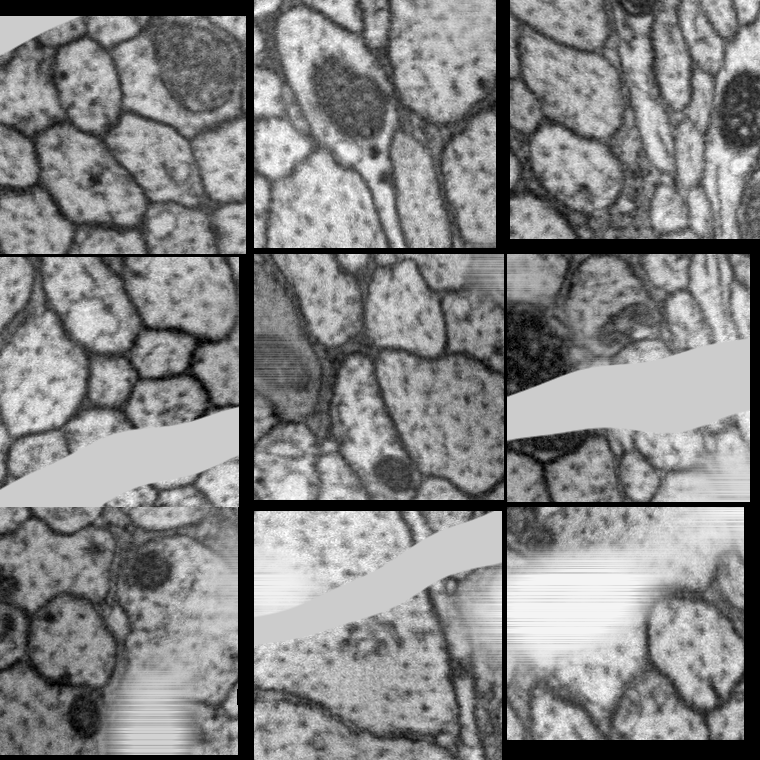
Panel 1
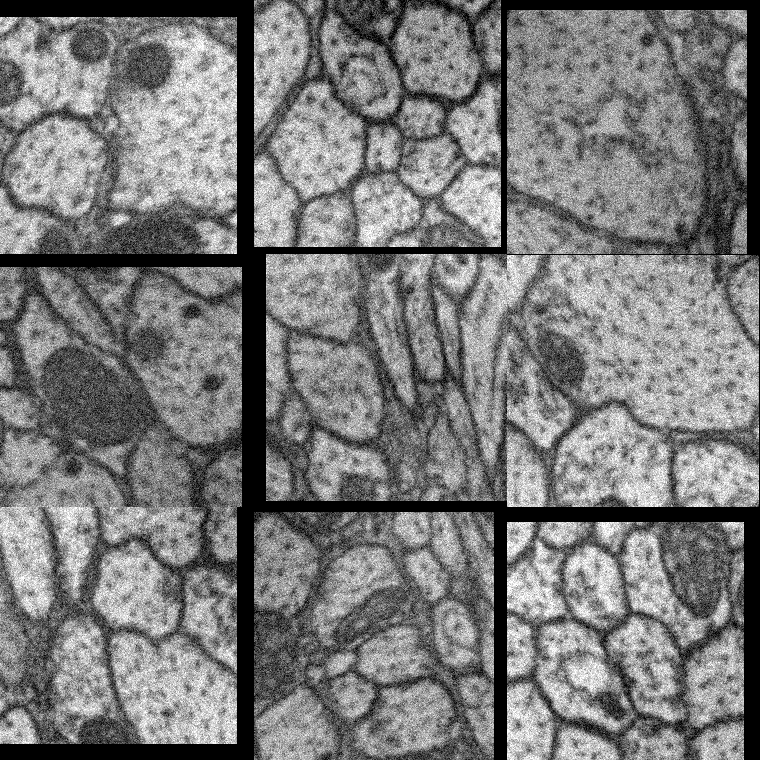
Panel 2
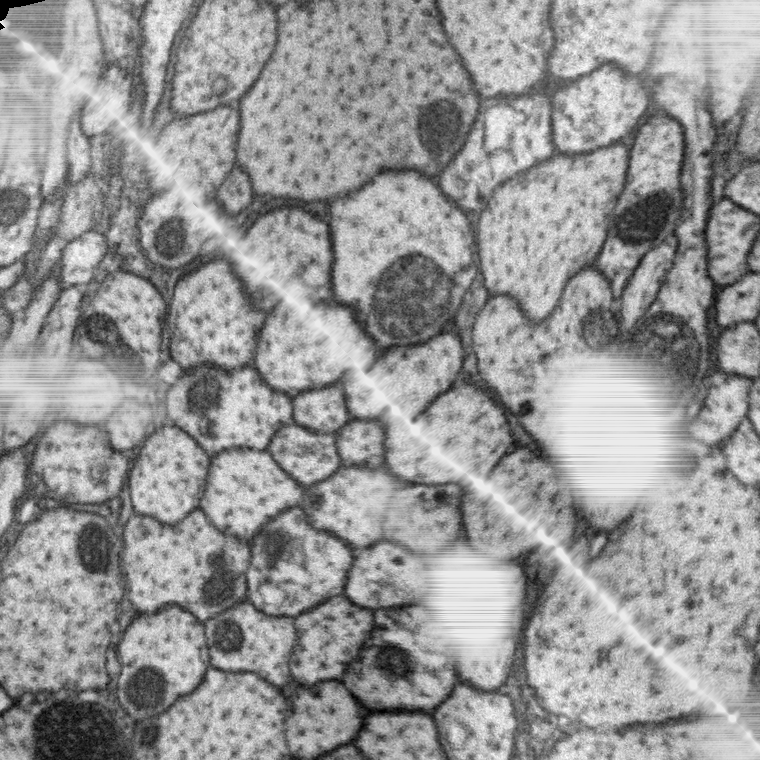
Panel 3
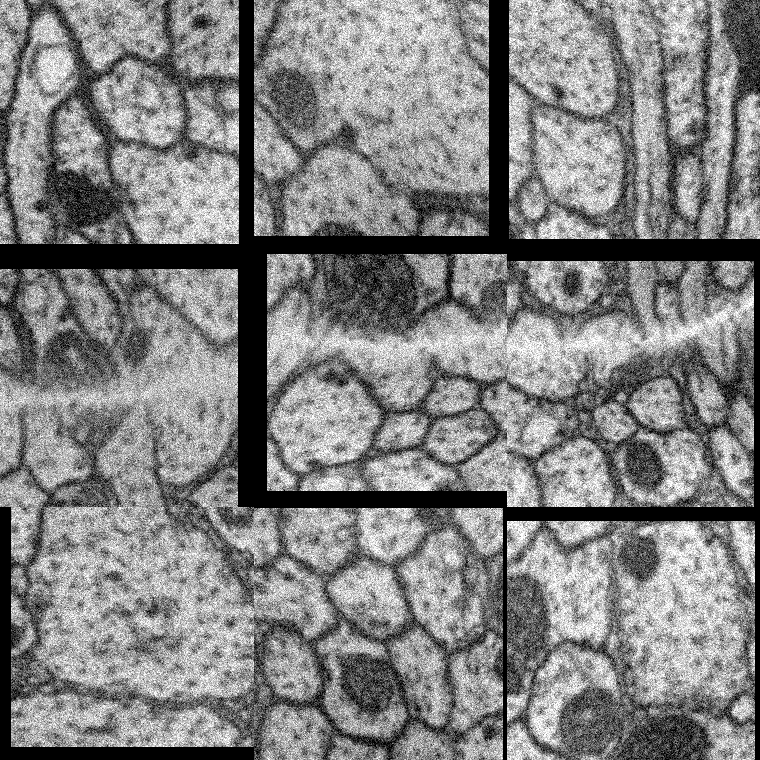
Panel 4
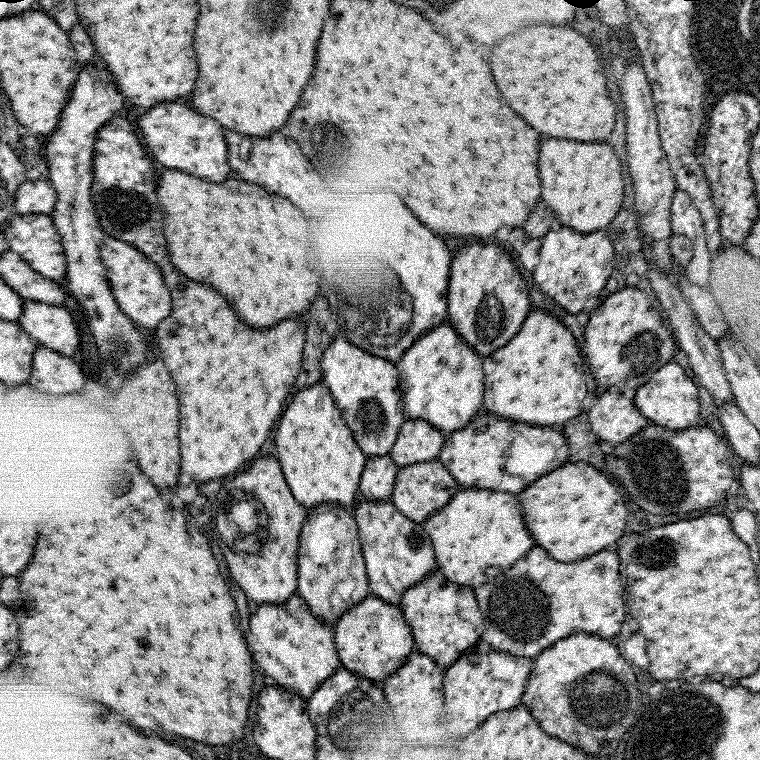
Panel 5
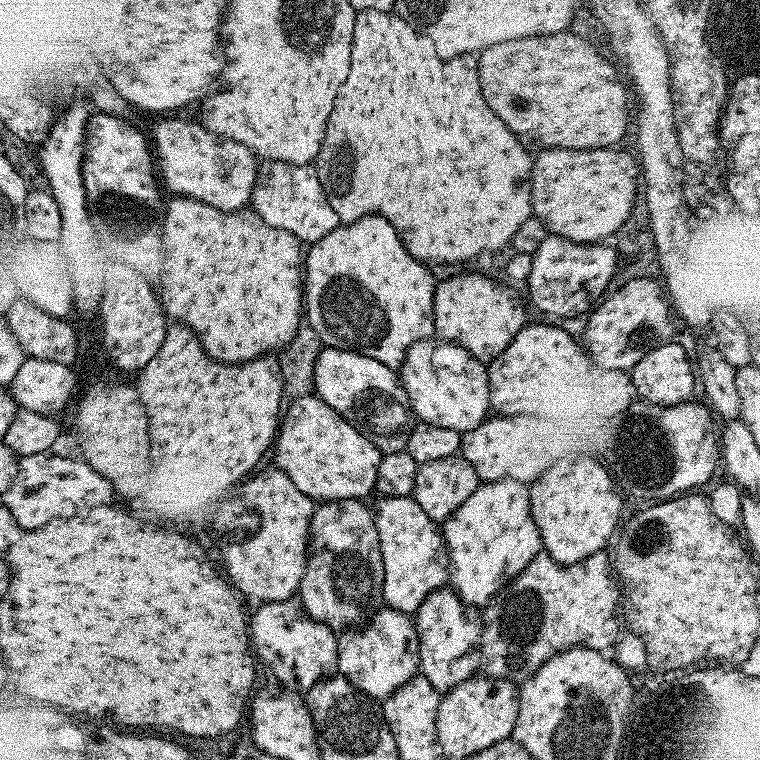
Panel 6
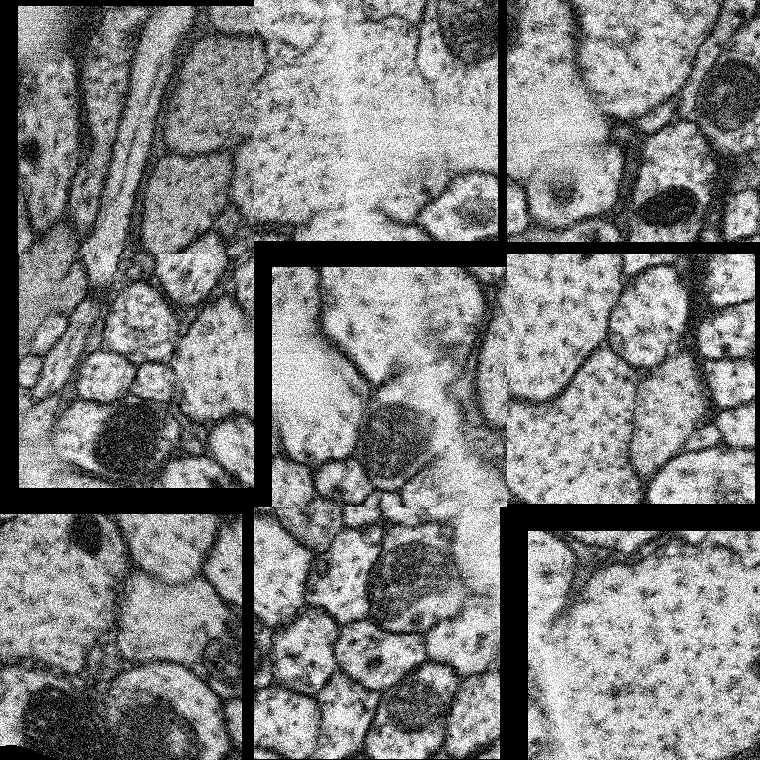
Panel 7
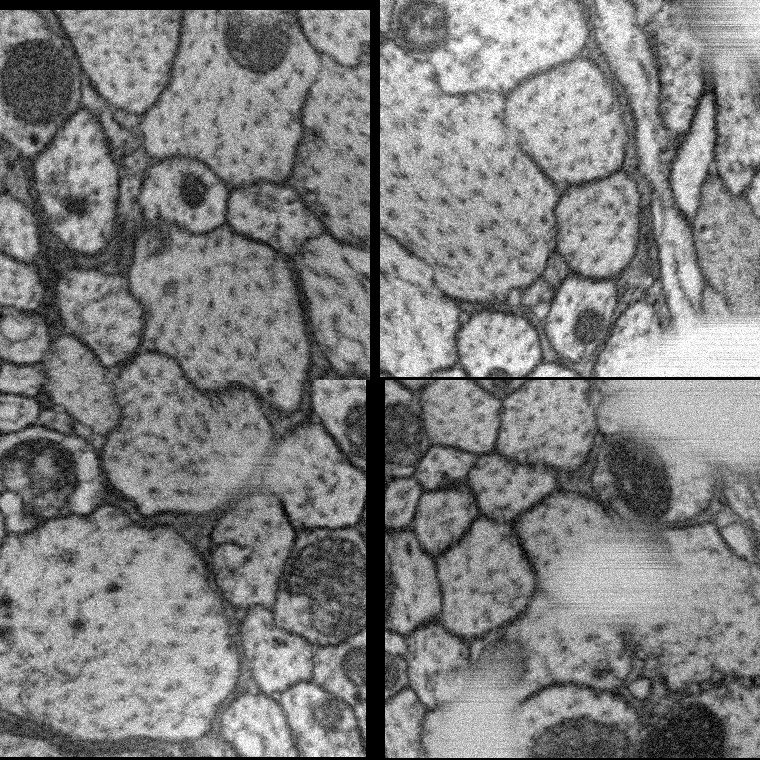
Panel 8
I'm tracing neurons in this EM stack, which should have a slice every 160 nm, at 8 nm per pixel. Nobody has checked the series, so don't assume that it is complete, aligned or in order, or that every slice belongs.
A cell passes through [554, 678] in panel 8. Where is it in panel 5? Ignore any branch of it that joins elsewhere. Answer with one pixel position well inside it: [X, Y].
[541, 602]

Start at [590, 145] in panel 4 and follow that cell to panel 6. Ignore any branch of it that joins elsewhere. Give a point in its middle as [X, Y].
[586, 191]

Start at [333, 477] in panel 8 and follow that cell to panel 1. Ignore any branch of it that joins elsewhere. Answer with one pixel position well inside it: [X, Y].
[40, 378]

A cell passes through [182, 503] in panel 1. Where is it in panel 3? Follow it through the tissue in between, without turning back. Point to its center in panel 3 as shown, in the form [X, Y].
[293, 568]

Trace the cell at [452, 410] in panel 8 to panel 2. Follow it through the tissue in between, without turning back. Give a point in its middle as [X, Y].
[435, 53]

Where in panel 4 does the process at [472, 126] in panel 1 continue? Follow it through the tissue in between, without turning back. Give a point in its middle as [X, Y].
[231, 498]

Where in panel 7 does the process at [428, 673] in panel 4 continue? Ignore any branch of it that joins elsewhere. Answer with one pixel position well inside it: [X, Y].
[347, 711]

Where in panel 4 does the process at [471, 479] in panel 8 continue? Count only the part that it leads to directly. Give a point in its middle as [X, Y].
[507, 422]

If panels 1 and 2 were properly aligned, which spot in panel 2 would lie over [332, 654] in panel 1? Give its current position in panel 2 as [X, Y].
[578, 144]

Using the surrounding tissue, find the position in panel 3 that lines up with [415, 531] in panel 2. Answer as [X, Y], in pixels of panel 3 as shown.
[88, 252]

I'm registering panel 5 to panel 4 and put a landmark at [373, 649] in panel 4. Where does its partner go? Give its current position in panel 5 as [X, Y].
[367, 673]

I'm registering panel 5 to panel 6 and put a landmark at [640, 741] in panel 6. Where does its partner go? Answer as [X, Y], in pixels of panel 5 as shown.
[643, 745]

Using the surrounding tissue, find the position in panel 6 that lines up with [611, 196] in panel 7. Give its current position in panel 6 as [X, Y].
[175, 197]

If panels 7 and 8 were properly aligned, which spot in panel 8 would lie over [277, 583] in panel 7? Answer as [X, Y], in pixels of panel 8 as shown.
[469, 574]

